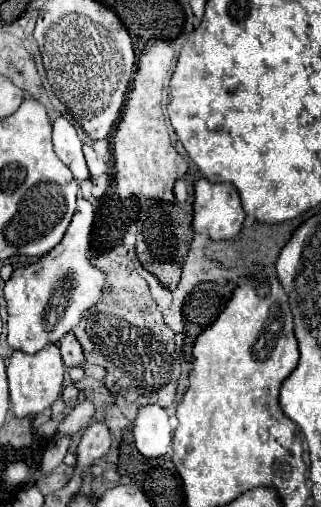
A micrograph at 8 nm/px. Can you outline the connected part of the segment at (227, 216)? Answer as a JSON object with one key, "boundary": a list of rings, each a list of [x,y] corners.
{"boundary":[[[200,178],[196,182],[196,202],[194,202],[194,232],[208,230],[212,240],[228,240],[234,238],[244,222],[244,208],[240,202],[240,194],[230,182],[208,182],[206,178]]]}

